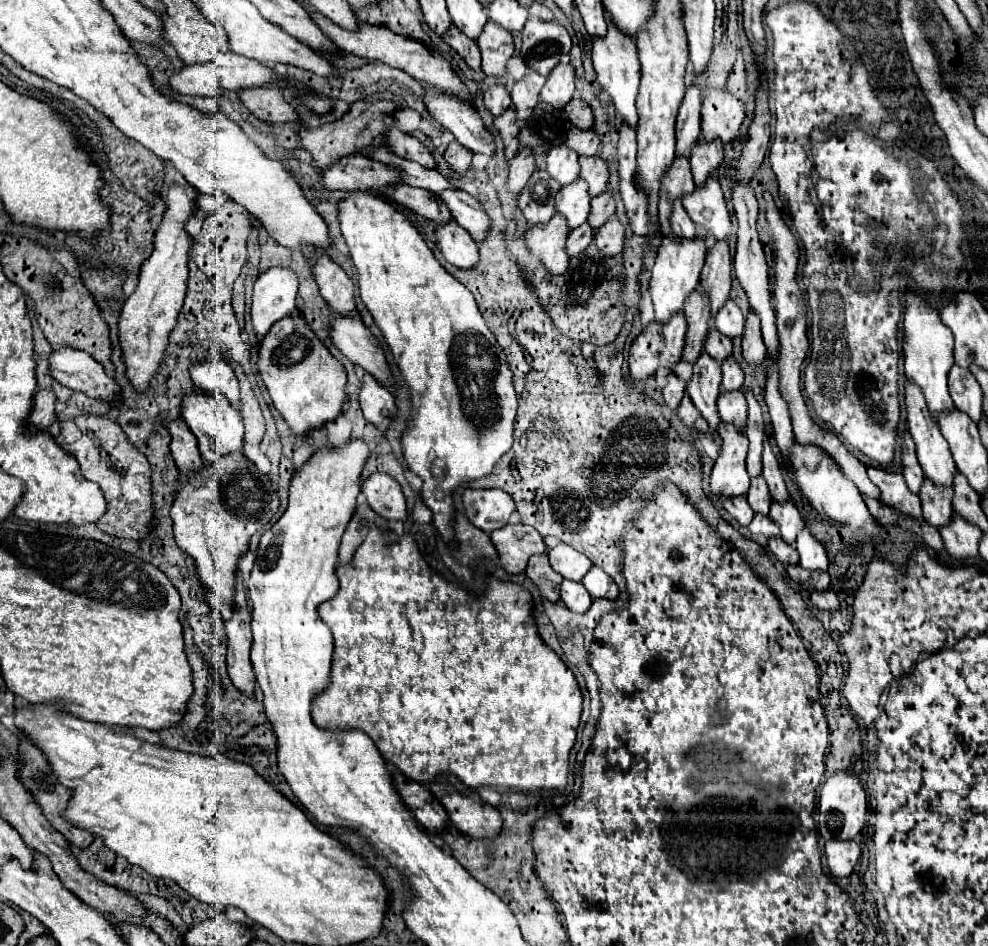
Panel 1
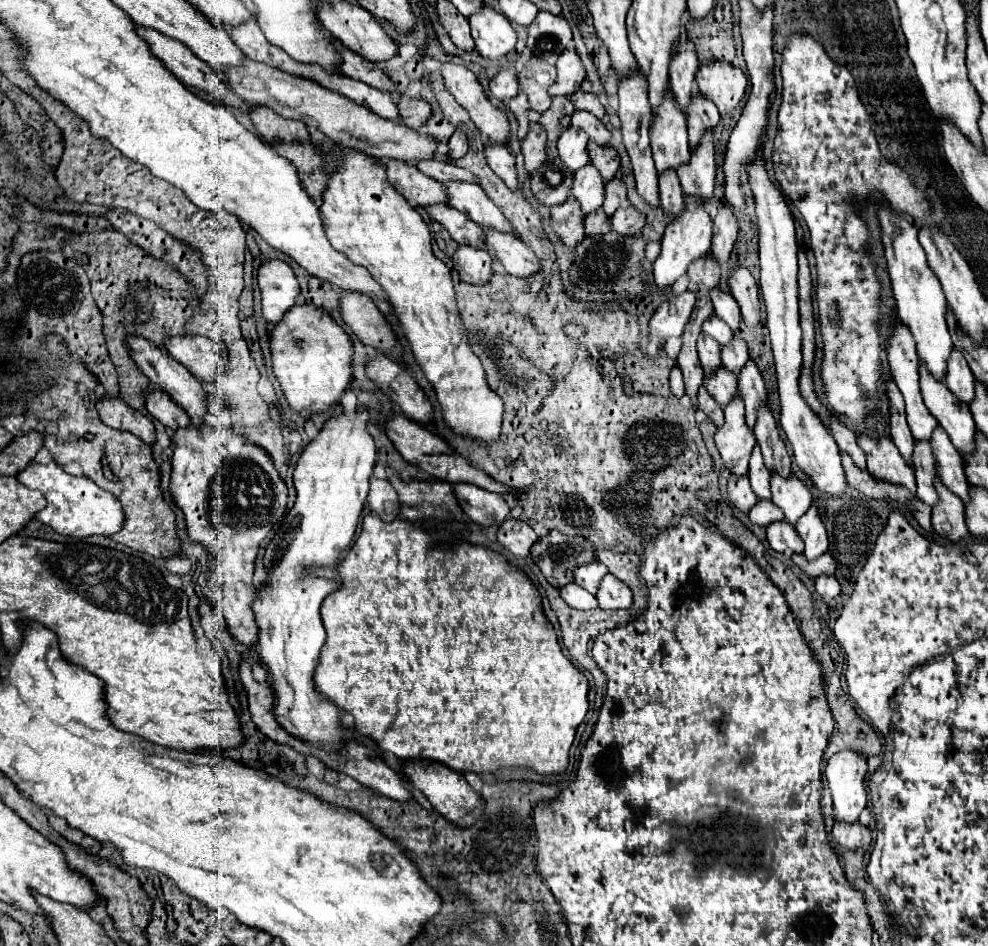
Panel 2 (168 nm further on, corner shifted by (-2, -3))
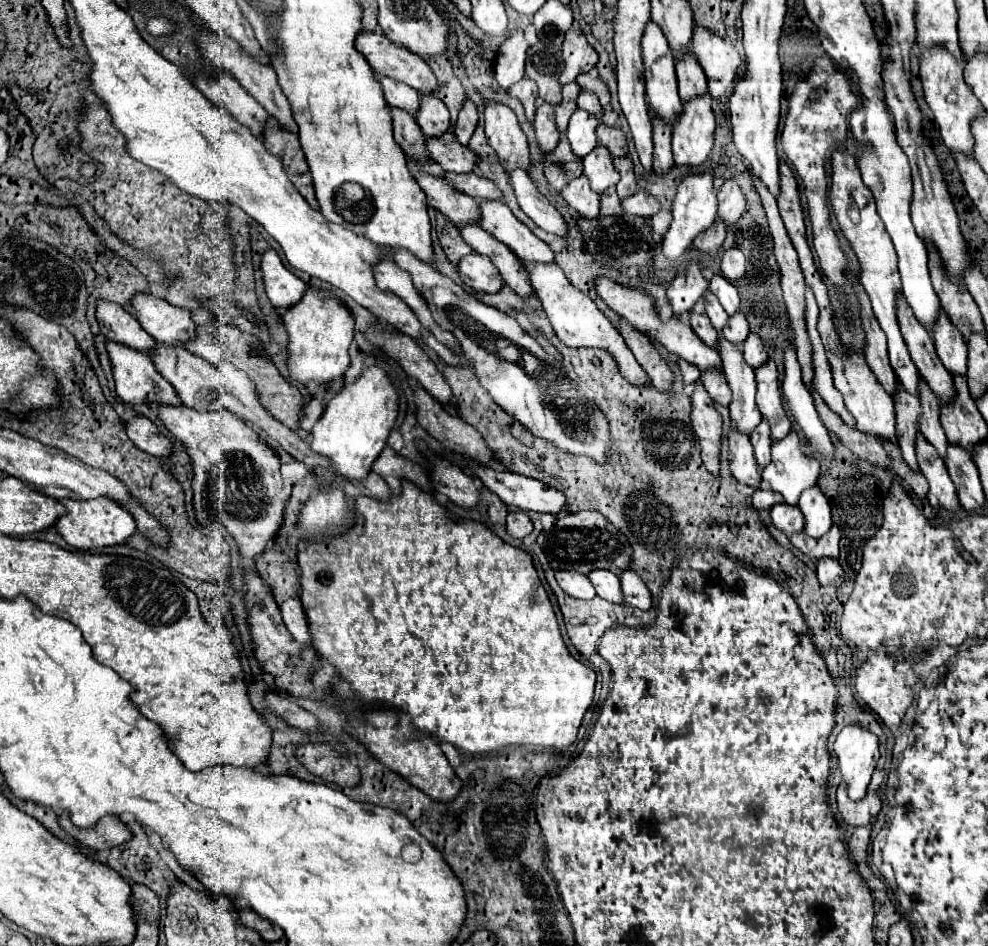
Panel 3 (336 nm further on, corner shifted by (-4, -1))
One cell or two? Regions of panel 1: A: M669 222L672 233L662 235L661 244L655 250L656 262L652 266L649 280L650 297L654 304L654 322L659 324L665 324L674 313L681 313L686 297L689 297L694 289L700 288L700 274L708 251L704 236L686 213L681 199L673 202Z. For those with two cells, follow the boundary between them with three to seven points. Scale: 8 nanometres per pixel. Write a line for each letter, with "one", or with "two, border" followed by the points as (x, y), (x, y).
A: two, border (672, 233), (683, 239), (701, 235)

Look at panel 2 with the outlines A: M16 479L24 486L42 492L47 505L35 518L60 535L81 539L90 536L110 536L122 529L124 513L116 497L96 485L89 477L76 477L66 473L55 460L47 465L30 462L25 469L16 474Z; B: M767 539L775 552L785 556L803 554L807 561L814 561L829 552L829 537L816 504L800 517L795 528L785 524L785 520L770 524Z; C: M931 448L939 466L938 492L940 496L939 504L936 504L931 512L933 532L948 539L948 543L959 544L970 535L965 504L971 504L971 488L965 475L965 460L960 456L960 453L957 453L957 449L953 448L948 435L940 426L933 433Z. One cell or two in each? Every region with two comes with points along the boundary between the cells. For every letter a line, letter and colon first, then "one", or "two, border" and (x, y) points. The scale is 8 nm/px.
A: one
B: two, border (795, 527), (796, 534), (803, 542), (803, 553)
C: two, border (938, 483), (953, 492), (965, 503)

